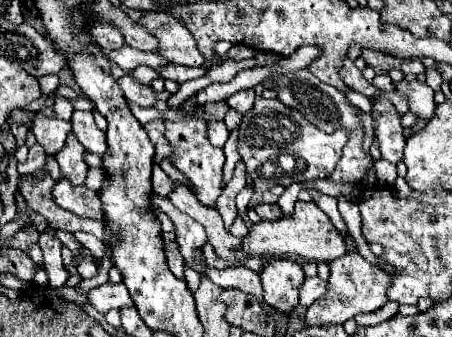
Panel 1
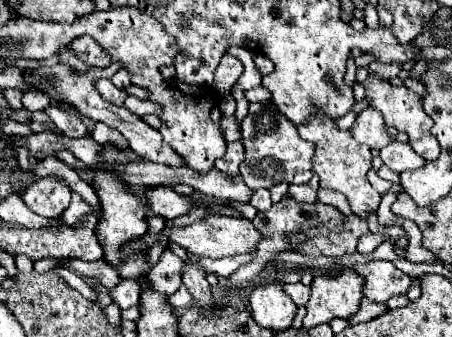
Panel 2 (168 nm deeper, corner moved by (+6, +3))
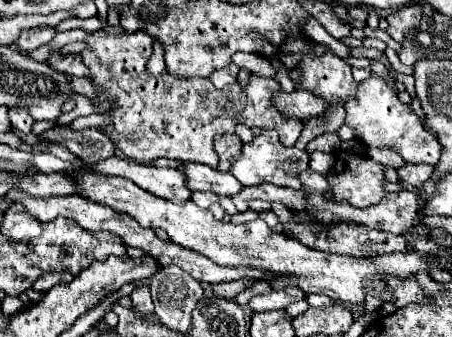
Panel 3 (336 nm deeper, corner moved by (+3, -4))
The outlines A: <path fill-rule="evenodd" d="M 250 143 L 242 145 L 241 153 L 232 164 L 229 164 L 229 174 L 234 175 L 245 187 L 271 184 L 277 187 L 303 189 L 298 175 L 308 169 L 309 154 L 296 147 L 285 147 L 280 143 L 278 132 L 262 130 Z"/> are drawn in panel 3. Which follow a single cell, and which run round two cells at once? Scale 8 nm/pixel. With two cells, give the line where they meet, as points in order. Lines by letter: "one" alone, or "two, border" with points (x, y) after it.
A: one

